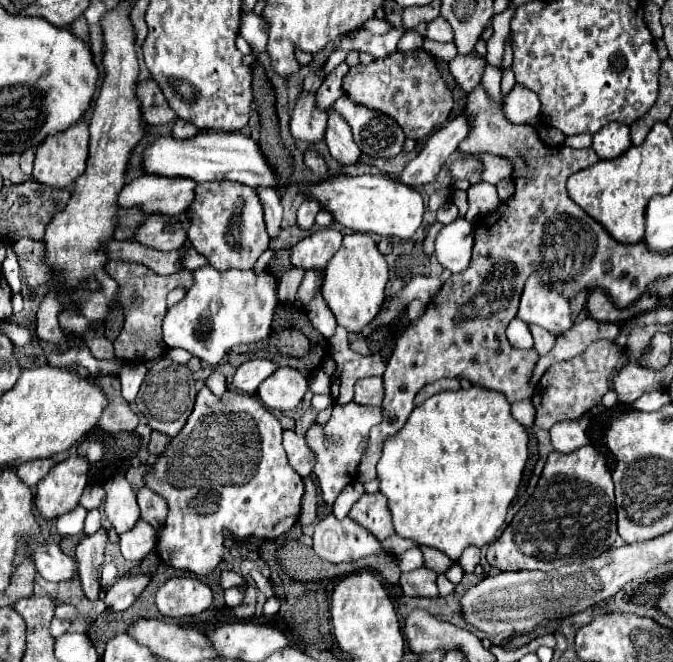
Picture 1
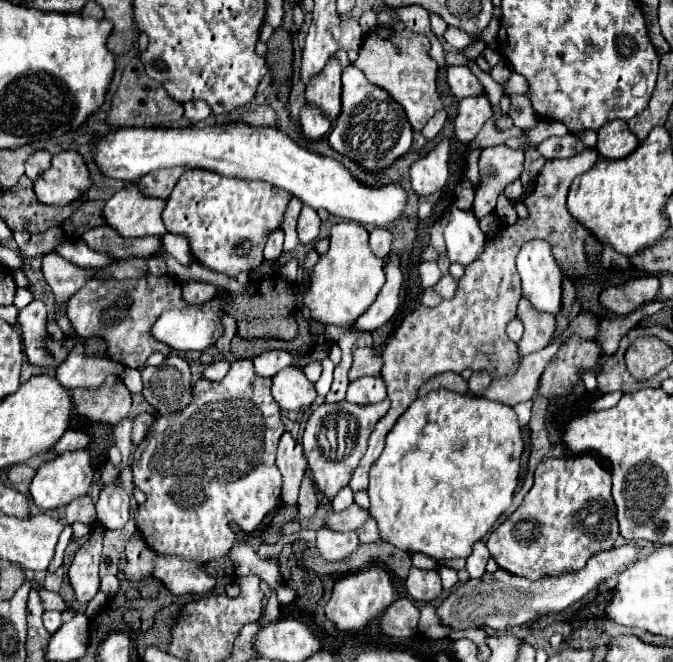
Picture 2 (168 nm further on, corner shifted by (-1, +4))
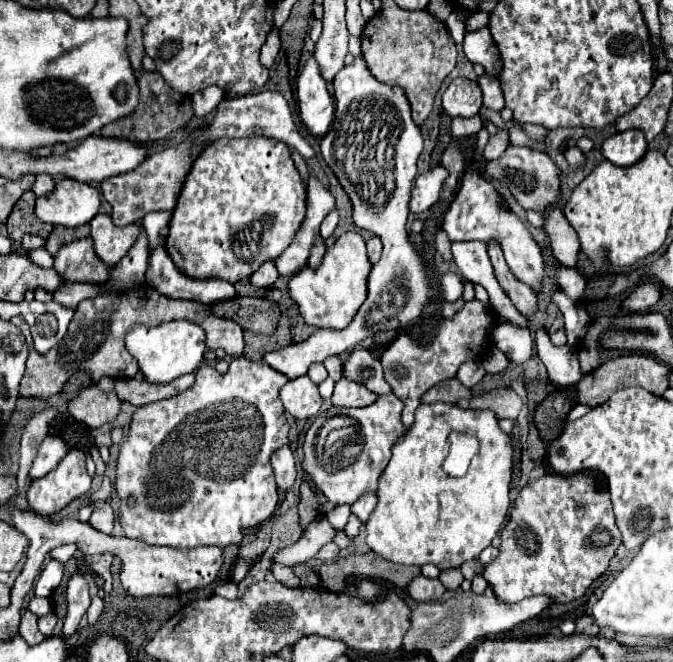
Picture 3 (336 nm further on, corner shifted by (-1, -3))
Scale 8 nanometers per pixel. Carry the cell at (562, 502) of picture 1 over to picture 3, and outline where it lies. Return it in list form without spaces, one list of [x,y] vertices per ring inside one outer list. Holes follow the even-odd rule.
[[[546,473],[526,483],[514,501],[510,519],[500,533],[502,545],[496,561],[482,565],[468,561],[460,567],[465,579],[482,575],[502,603],[518,603],[524,597],[546,595],[556,603],[580,599],[586,589],[606,571],[620,545],[612,503],[590,475]],[[534,539],[538,549],[534,551]]]

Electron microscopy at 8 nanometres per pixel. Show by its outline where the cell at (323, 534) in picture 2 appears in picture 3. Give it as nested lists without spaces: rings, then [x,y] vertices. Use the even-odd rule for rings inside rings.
[[[328,543],[328,545],[324,545],[320,551],[318,551],[318,561],[334,561],[336,557],[338,557],[338,553],[340,553],[340,549],[334,545],[334,543]]]

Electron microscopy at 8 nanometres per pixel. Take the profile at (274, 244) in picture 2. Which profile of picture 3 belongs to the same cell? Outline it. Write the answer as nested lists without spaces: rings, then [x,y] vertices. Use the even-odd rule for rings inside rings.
[[[268,261],[268,263],[264,263],[264,265],[250,277],[250,283],[252,283],[252,287],[256,287],[256,289],[272,289],[274,283],[276,283],[276,279],[278,279],[276,265],[274,265],[274,261]]]

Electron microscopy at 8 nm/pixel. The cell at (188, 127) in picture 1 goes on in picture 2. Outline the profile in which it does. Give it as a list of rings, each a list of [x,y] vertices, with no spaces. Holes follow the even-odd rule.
[[[186,102],[184,104],[184,118],[192,124],[202,122],[210,116],[210,108],[204,102]]]

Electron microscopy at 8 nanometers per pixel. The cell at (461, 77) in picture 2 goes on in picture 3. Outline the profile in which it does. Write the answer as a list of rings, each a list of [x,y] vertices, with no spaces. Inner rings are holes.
[[[454,79],[442,95],[442,111],[448,117],[472,117],[482,105],[482,91],[478,83],[468,79]]]

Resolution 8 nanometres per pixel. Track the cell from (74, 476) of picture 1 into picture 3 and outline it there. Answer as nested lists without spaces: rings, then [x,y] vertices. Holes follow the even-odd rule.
[[[70,449],[54,471],[32,481],[26,499],[38,515],[54,515],[76,497],[88,495],[92,477],[86,473],[86,455]]]

